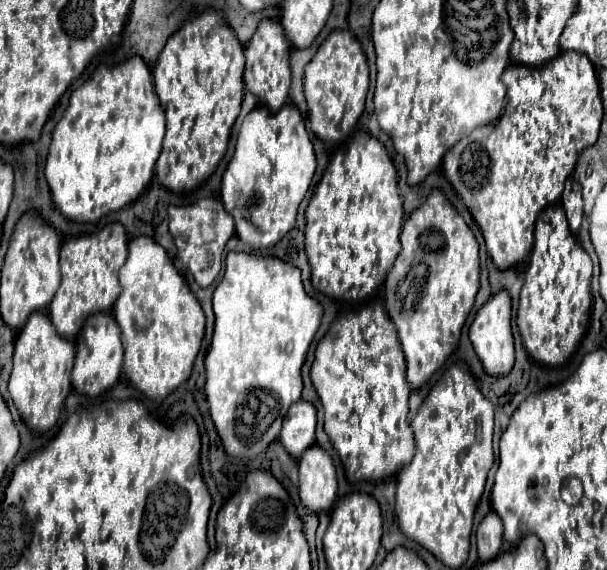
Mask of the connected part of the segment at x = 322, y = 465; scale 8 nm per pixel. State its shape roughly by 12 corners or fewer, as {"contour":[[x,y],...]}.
{"contour":[[314,445],[300,457],[300,499],[328,511],[336,499],[336,469]]}

